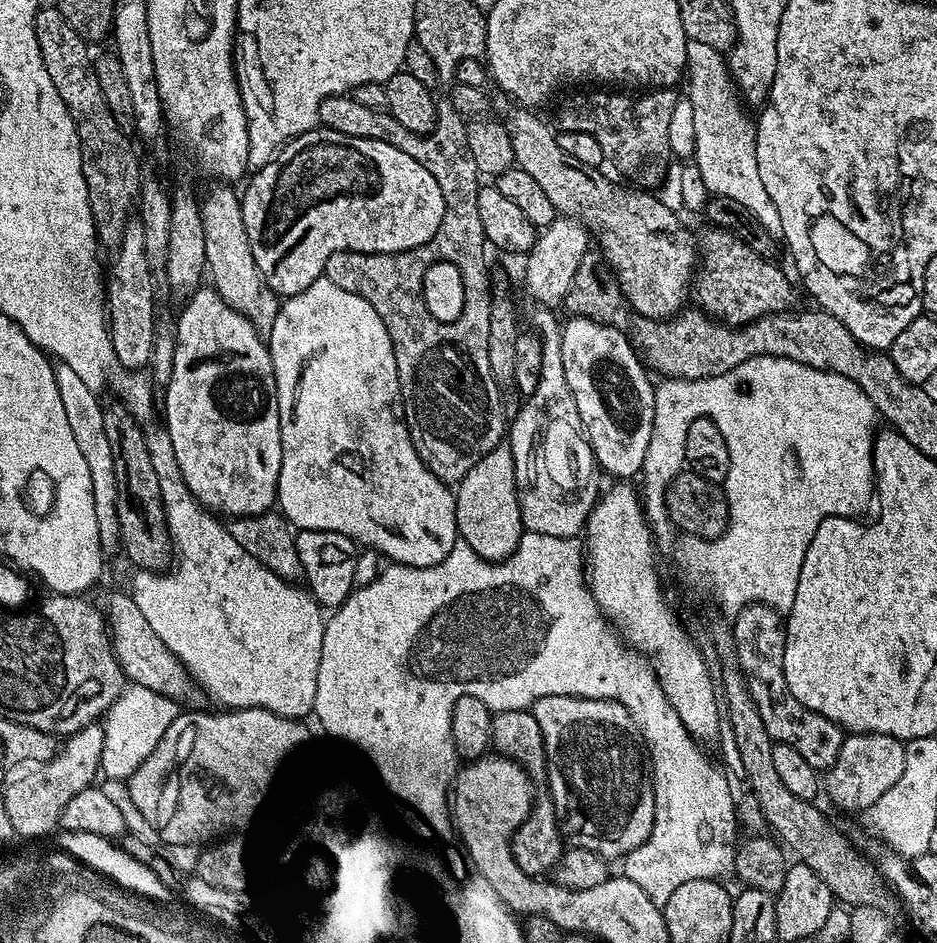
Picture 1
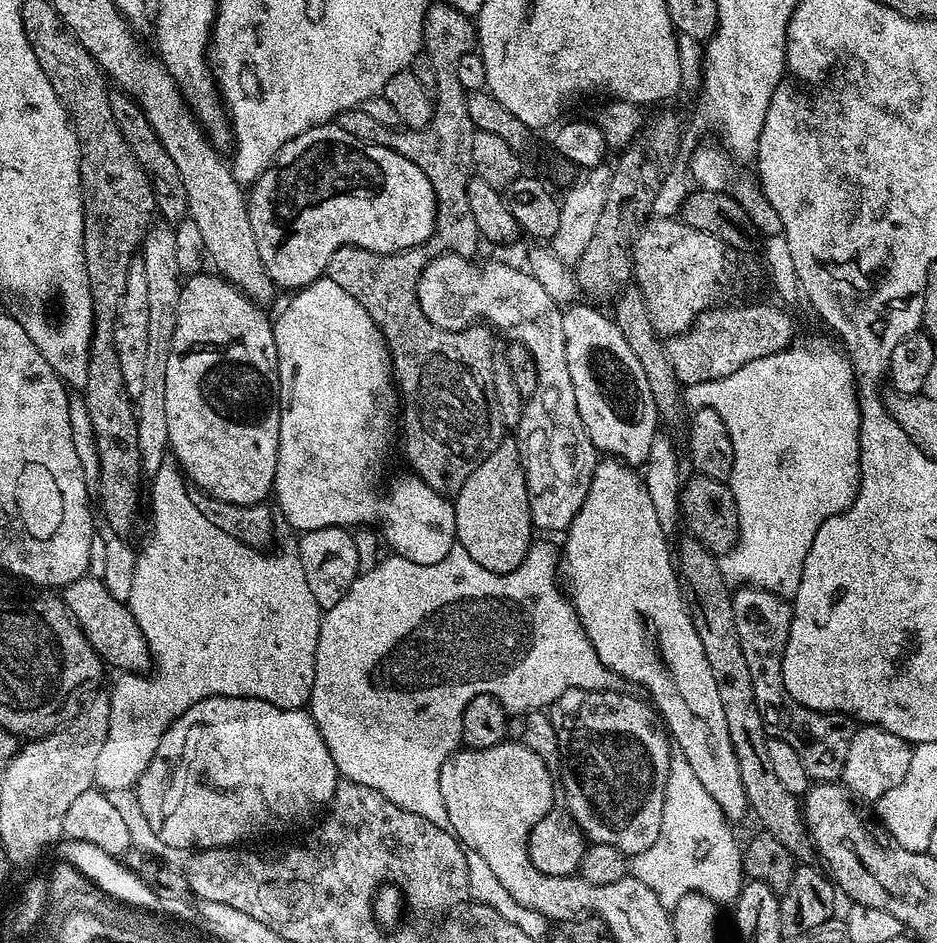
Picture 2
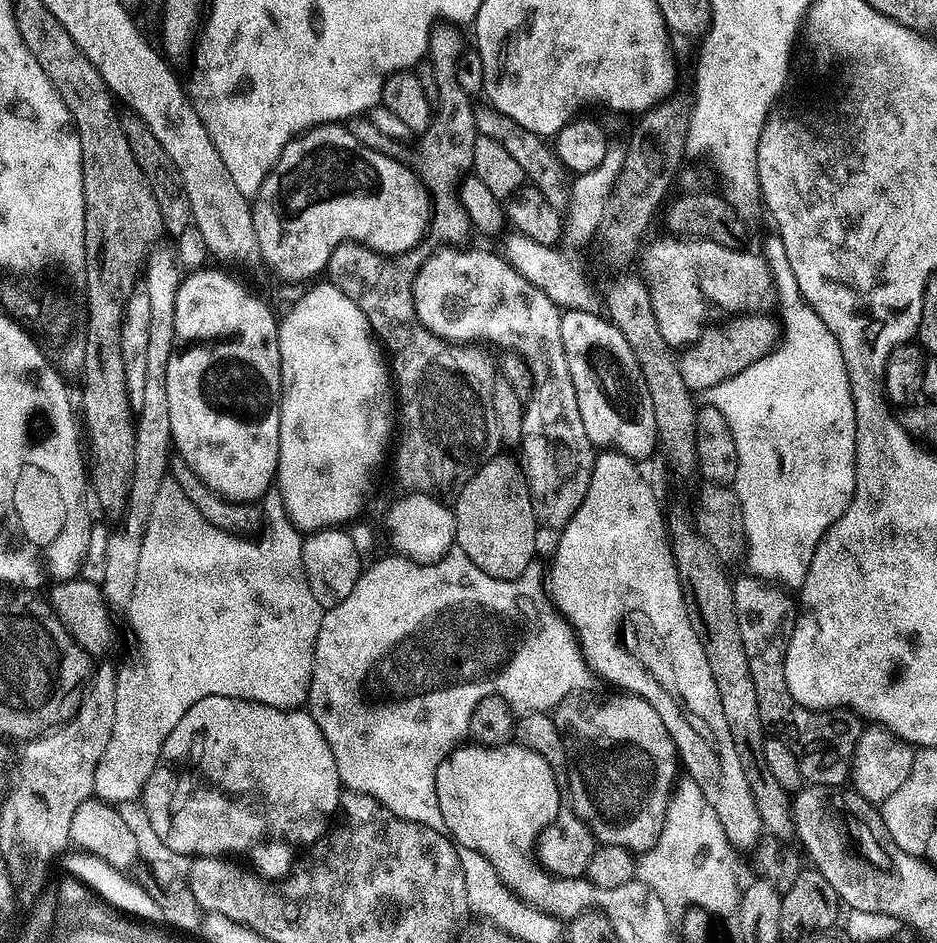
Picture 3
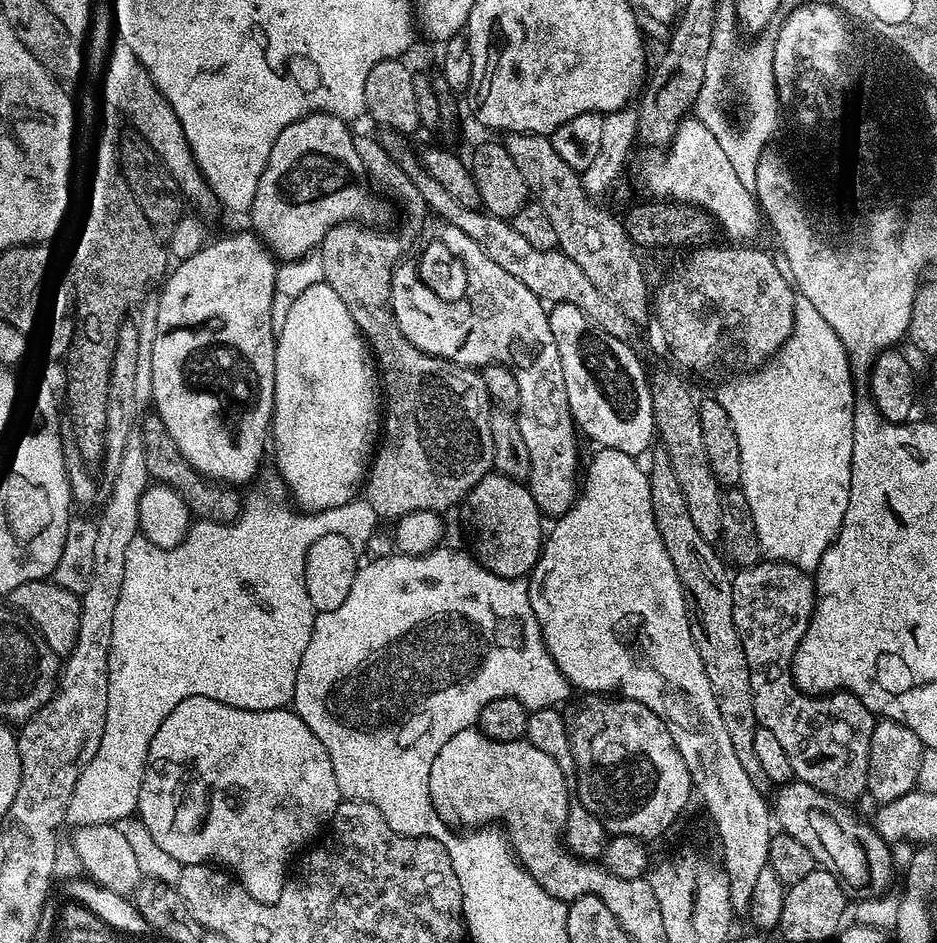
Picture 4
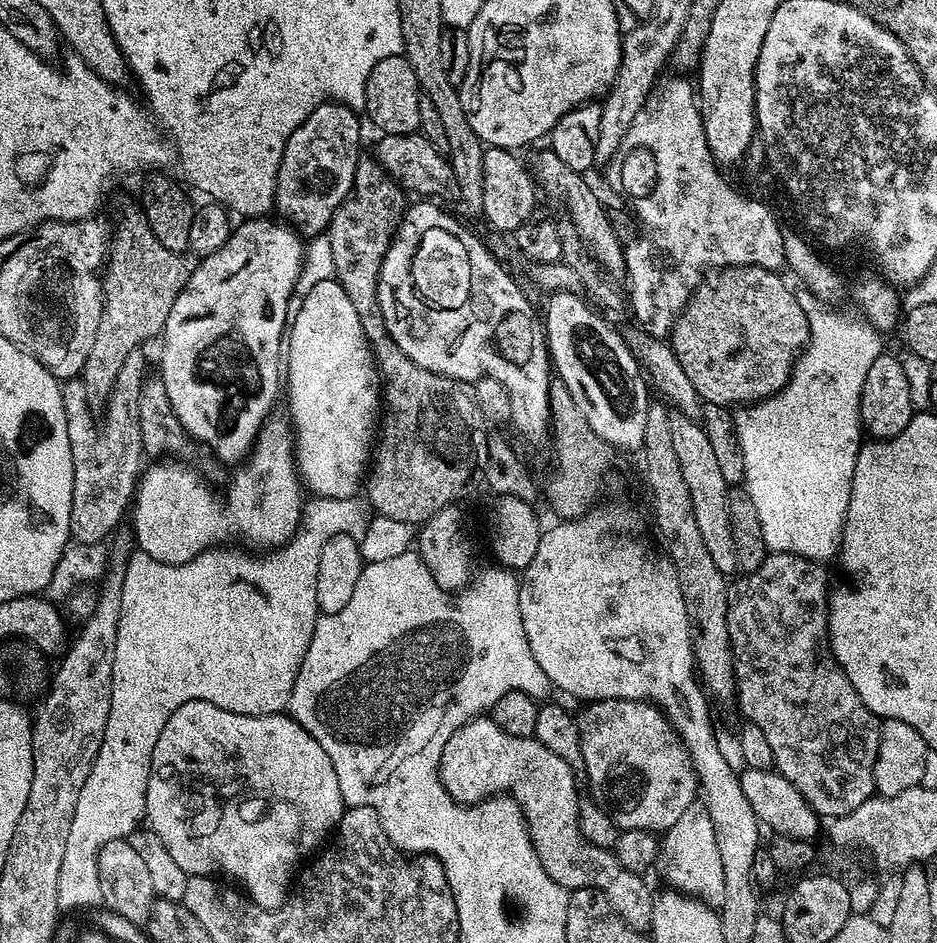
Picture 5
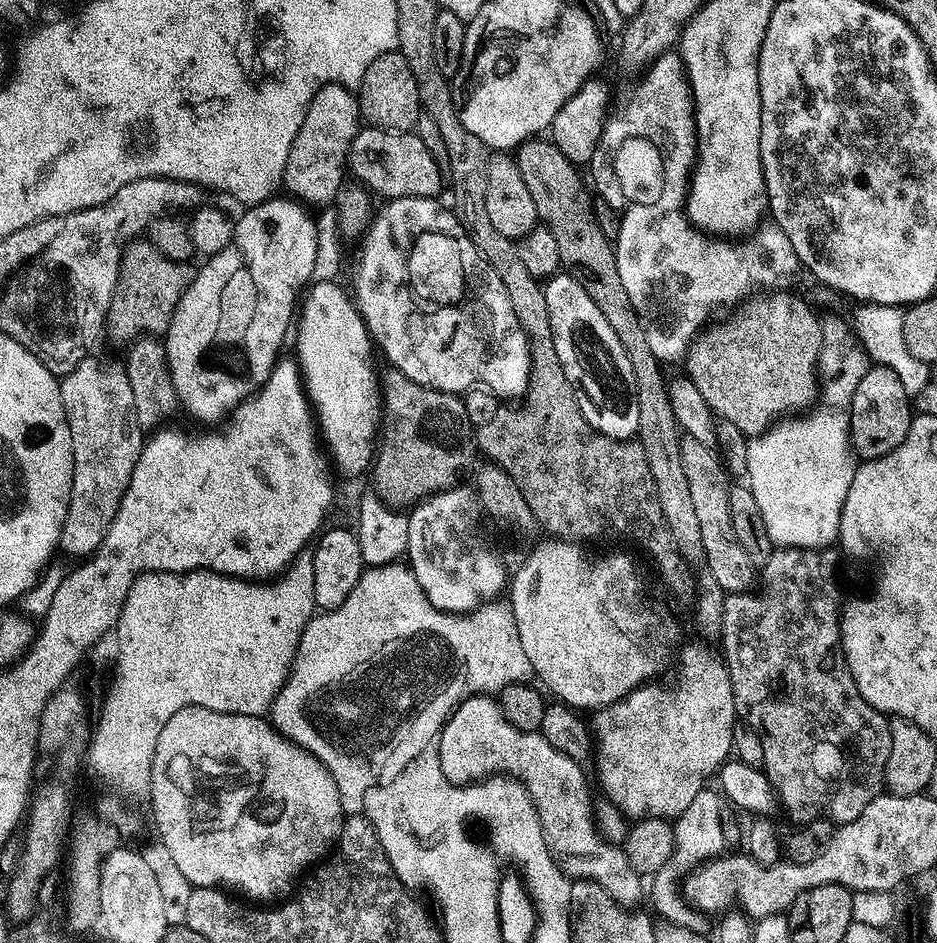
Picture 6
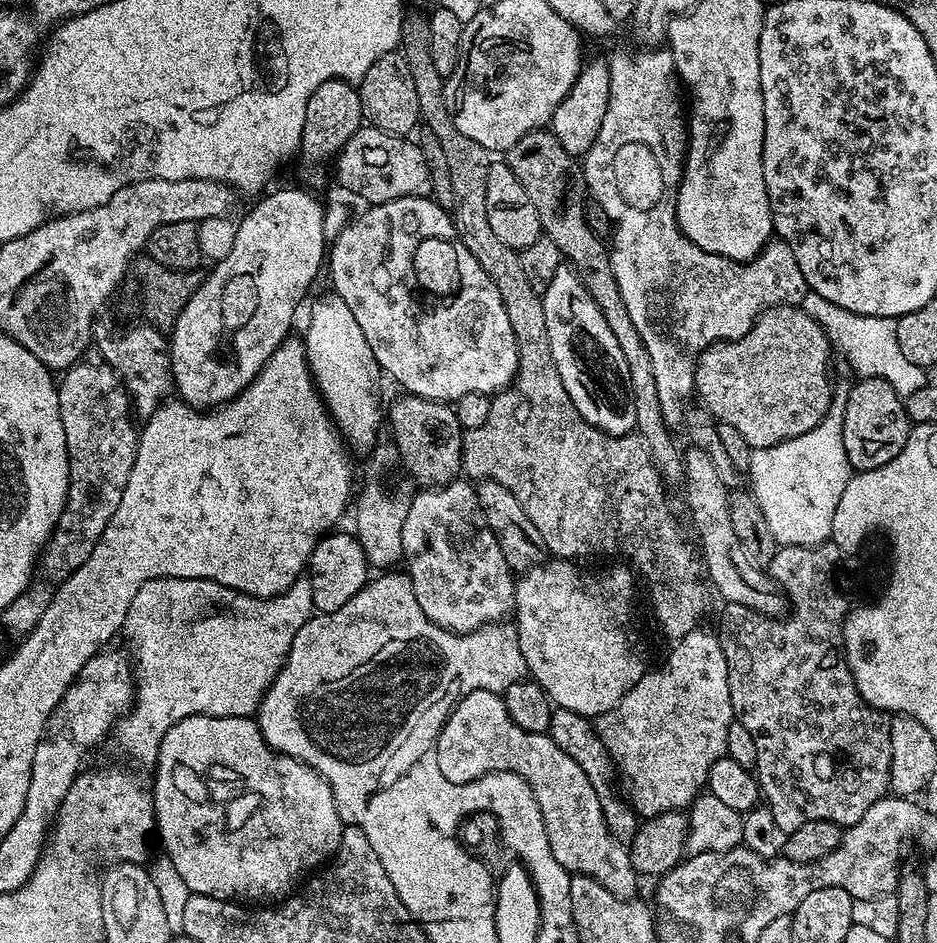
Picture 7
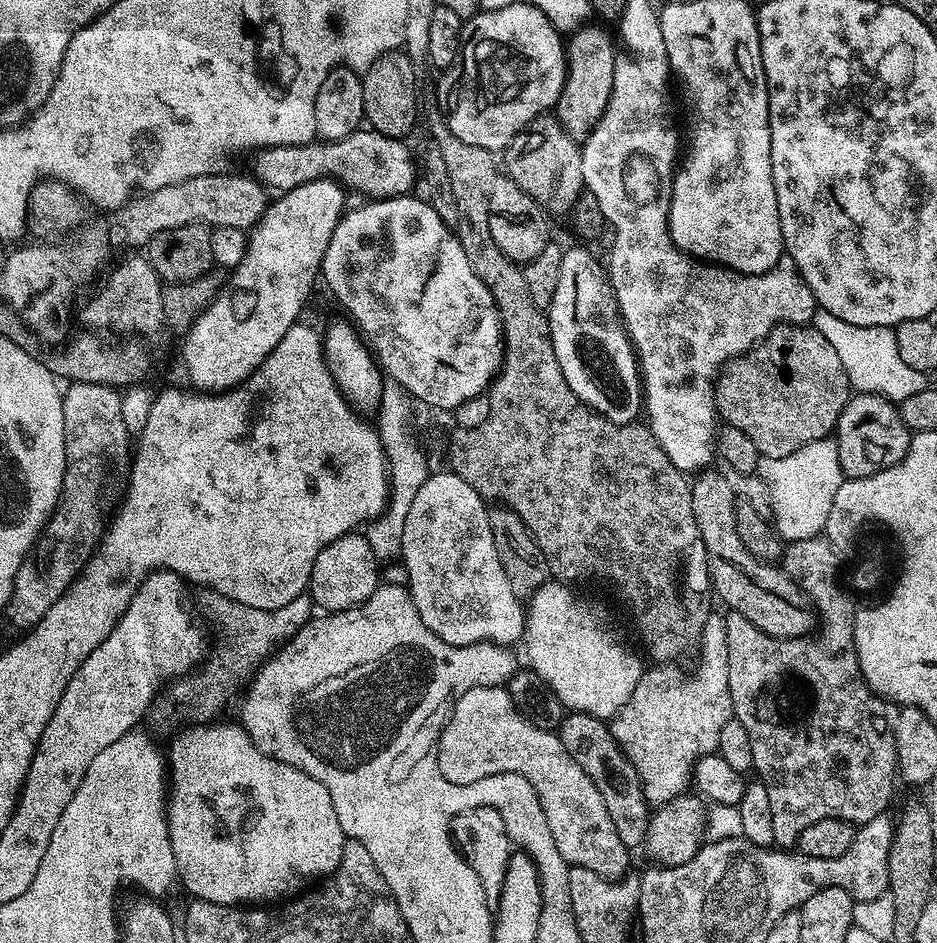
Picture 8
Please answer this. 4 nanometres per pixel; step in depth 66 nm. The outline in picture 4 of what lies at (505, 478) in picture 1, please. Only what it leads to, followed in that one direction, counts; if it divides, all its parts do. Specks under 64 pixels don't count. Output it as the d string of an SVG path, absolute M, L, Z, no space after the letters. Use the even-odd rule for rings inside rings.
M491 472L484 476L478 486L472 488L472 493L466 504L467 507L470 506L472 524L476 534L474 540L476 552L474 551L474 554L483 567L490 570L495 576L507 580L527 577L540 558L540 550L544 541L544 529L542 530L544 516L537 503L534 502L531 489L515 477Z

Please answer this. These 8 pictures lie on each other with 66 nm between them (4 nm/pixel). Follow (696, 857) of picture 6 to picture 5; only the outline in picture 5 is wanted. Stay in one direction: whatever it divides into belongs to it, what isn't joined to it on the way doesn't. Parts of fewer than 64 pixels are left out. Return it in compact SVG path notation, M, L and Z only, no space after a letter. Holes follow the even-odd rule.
M697 800L686 808L682 817L661 839L660 855L655 862L663 880L673 891L679 891L697 899L724 899L726 896L725 874L722 871L721 851L715 841L715 831L709 808L702 800Z

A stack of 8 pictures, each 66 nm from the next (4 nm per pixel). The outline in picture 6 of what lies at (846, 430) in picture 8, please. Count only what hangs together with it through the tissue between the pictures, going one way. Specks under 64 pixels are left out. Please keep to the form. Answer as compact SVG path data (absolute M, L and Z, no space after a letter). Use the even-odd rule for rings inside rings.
M873 363L866 374L862 374L862 382L858 382L858 390L854 390L850 414L850 430L853 453L861 461L873 460L882 454L890 454L906 438L912 425L914 404L903 389L902 381L894 370L886 365Z

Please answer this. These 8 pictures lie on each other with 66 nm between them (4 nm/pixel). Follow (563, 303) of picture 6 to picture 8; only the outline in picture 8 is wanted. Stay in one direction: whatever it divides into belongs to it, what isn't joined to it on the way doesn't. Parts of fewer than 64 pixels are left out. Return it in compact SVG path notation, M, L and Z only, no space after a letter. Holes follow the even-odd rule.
M564 248L562 275L558 278L558 290L546 310L550 334L554 342L554 354L562 374L574 390L574 394L587 408L592 408L615 424L630 424L642 412L642 381L632 342L624 331L621 317L618 315L616 298L612 295L612 285L605 269L596 265L596 260L584 248Z

